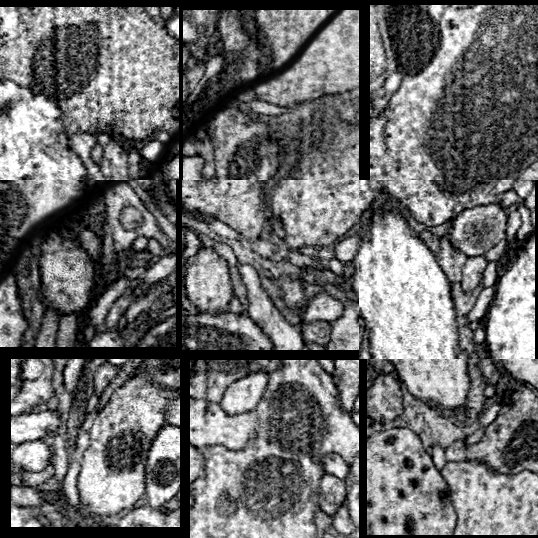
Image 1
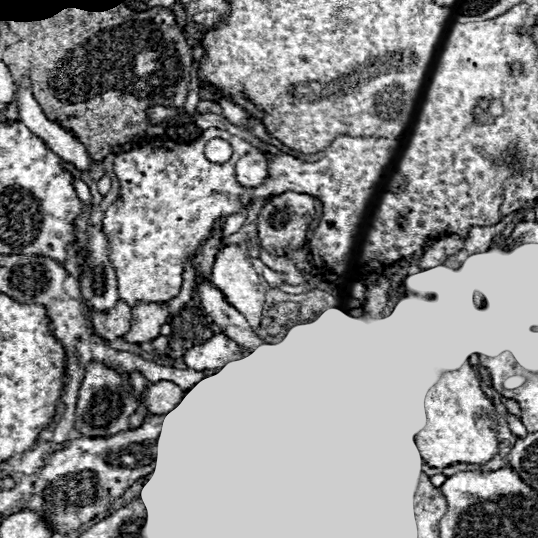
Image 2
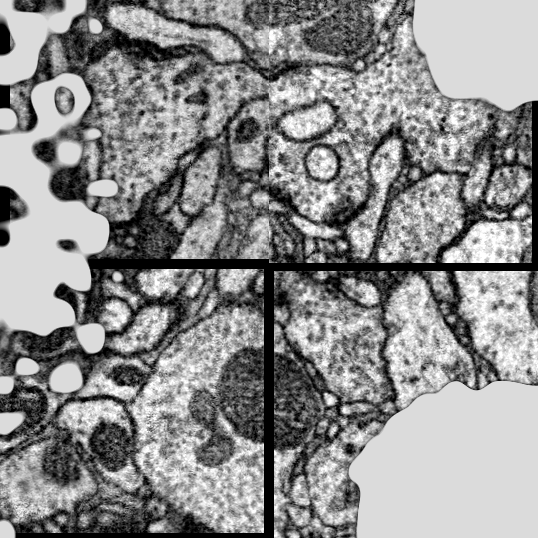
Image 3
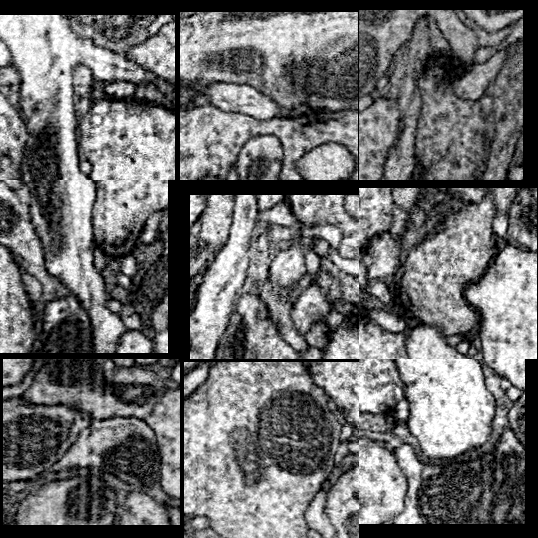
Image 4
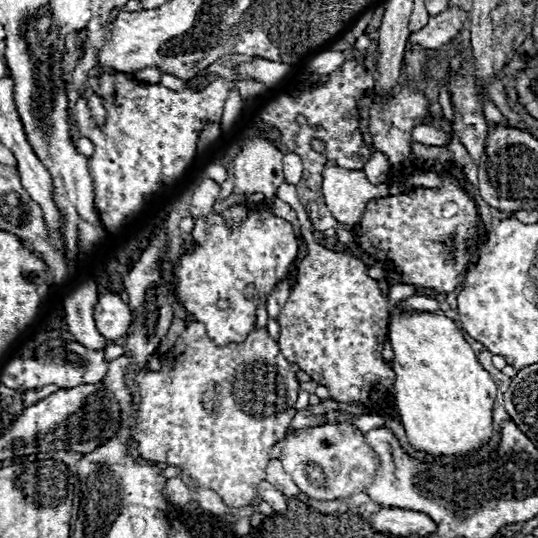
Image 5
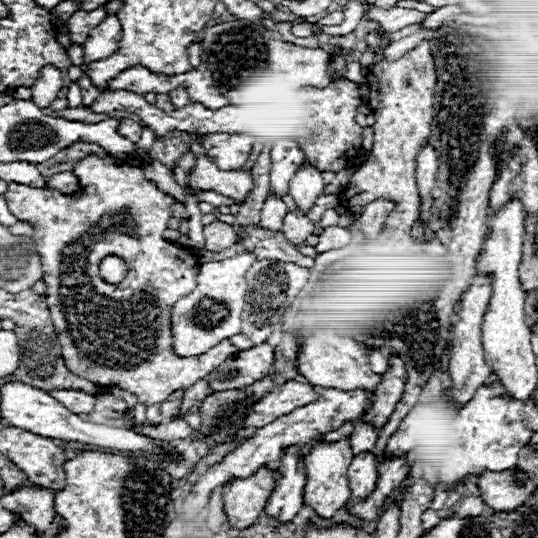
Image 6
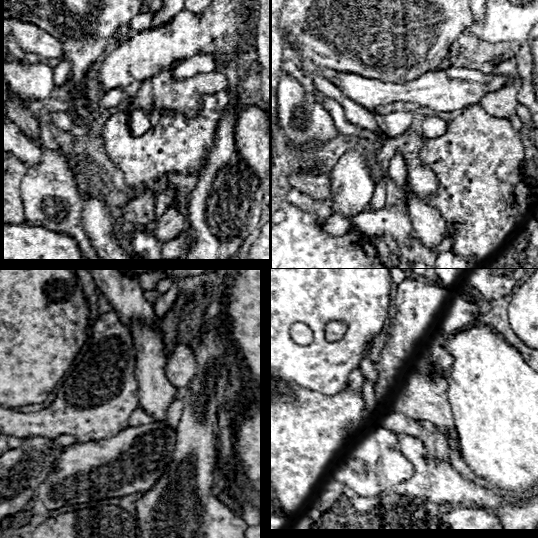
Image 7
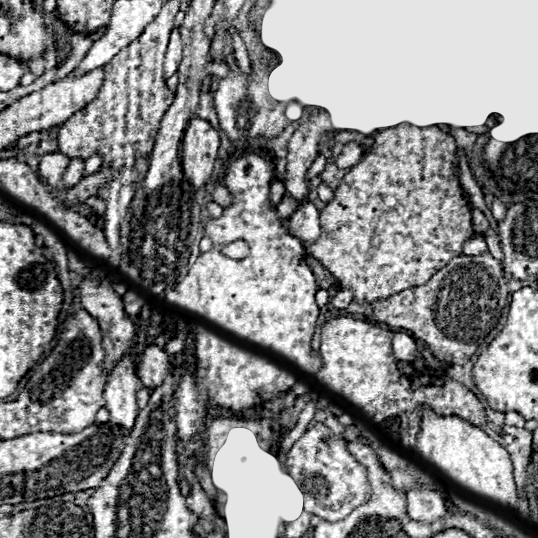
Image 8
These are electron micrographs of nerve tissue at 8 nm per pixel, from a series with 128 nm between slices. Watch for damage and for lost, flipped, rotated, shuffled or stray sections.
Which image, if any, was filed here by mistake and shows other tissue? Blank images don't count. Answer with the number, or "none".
6

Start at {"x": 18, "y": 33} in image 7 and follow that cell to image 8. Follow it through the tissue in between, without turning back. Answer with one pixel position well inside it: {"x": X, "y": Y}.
{"x": 4, "y": 74}

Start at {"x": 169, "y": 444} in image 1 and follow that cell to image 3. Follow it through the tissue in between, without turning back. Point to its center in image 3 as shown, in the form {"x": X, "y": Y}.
{"x": 100, "y": 426}

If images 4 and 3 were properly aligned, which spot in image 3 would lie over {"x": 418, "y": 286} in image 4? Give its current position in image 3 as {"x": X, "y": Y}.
{"x": 394, "y": 250}

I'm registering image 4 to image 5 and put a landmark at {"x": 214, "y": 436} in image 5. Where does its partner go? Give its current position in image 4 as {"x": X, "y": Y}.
{"x": 253, "y": 482}

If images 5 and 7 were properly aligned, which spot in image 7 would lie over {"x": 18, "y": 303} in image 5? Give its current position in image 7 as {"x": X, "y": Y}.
{"x": 47, "y": 317}

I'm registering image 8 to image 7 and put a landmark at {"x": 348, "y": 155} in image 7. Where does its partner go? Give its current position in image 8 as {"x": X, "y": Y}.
{"x": 286, "y": 178}

